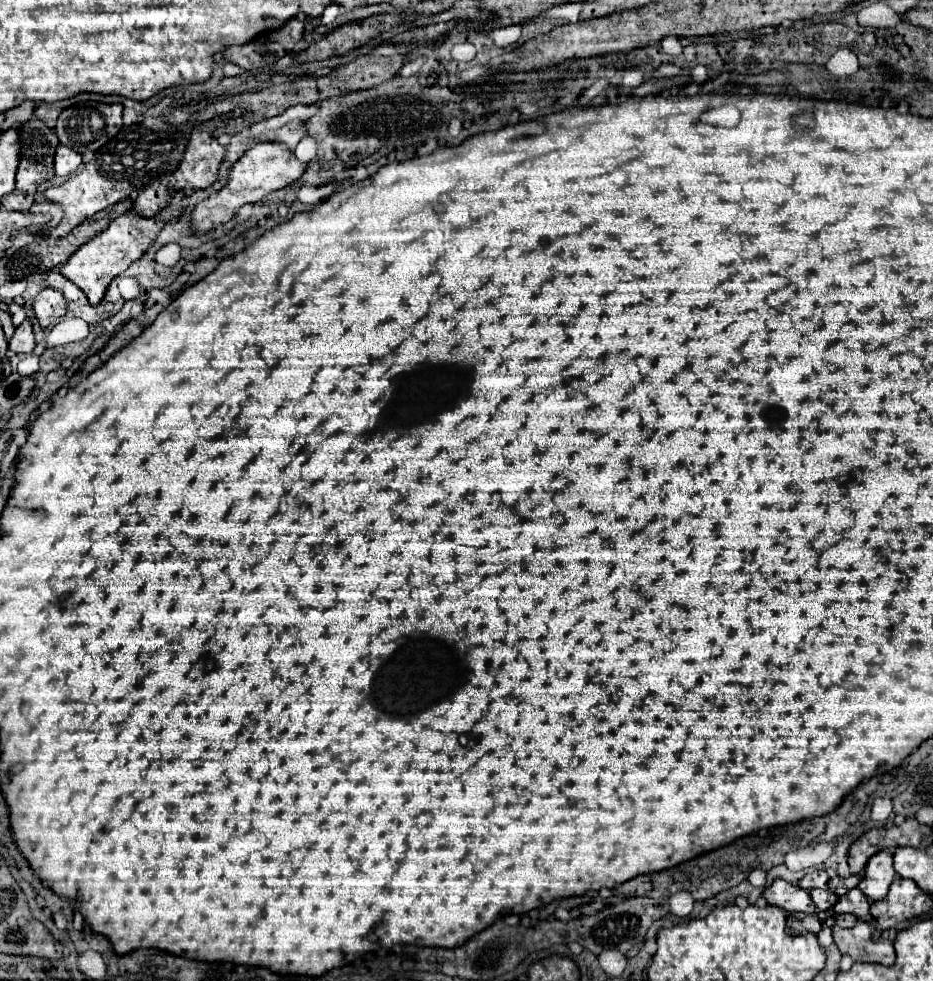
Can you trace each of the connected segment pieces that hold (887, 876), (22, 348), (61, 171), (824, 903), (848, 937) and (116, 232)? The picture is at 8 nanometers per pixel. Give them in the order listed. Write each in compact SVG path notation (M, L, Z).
M879 851L869 859L869 863L865 867L865 879L861 879L859 889L871 901L881 901L881 899L885 899L893 879L895 879L893 855L889 851Z
M25 319L17 327L15 335L9 341L9 349L15 351L15 353L33 353L33 349L35 349L35 337L33 337L33 327L31 327L29 319Z
M65 145L57 147L55 153L55 173L57 175L69 175L73 171L77 171L77 167L81 165L81 155Z
M823 887L823 889L811 889L809 895L811 895L813 903L815 903L821 911L827 911L827 909L831 909L831 907L837 903L837 895L831 893L827 887Z
M859 921L851 929L833 927L835 945L839 947L839 951L843 955L849 955L853 961L865 961L865 957L867 957L865 943L871 939L871 933L873 933L873 927L867 925L865 921Z
M175 193L171 197L171 205L167 209L163 209L159 213L159 217L141 217L137 213L125 213L117 219L113 219L109 223L109 227L95 235L89 243L85 243L83 247L79 247L79 251L61 267L61 273L73 281L89 299L91 305L99 305L101 299L105 297L105 291L109 287L109 283L121 275L123 271L129 269L131 263L135 263L137 259L141 259L141 255L149 249L149 245L153 245L153 241L157 239L157 225L159 231L173 219L179 219L183 213L183 193Z

